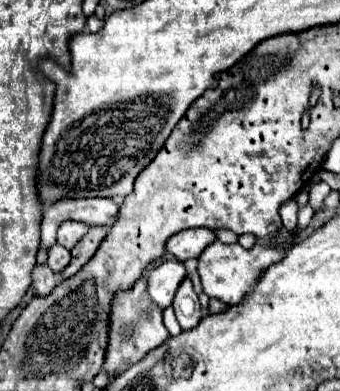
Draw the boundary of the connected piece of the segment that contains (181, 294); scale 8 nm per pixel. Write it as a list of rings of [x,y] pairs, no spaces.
[[[185,277],[175,293],[175,299],[173,299],[173,309],[175,309],[175,317],[181,325],[181,329],[193,329],[203,313],[201,313],[201,305],[199,305],[199,299],[193,291],[193,285],[191,285],[191,279]]]

